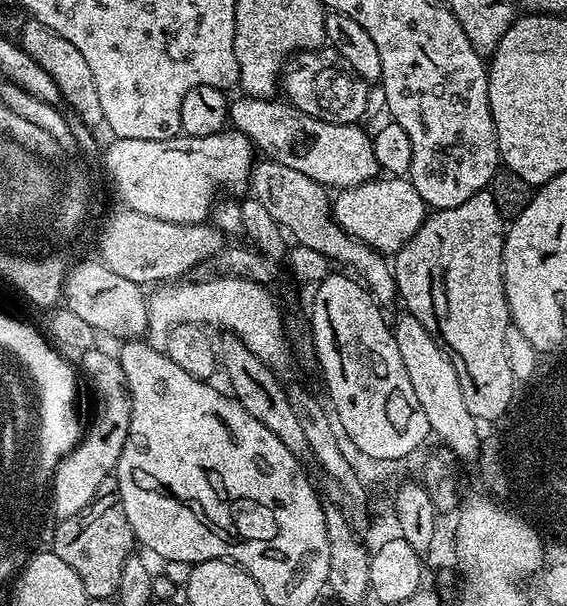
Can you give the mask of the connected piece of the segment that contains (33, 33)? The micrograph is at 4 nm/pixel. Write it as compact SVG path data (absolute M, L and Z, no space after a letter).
M32 18L22 23L19 45L52 78L54 89L61 94L66 104L73 110L78 123L87 126L92 132L102 131L105 128L102 107L95 91L94 79L91 78L87 62L83 60L79 50L76 50L67 39L55 34L49 27L43 26L42 23Z

